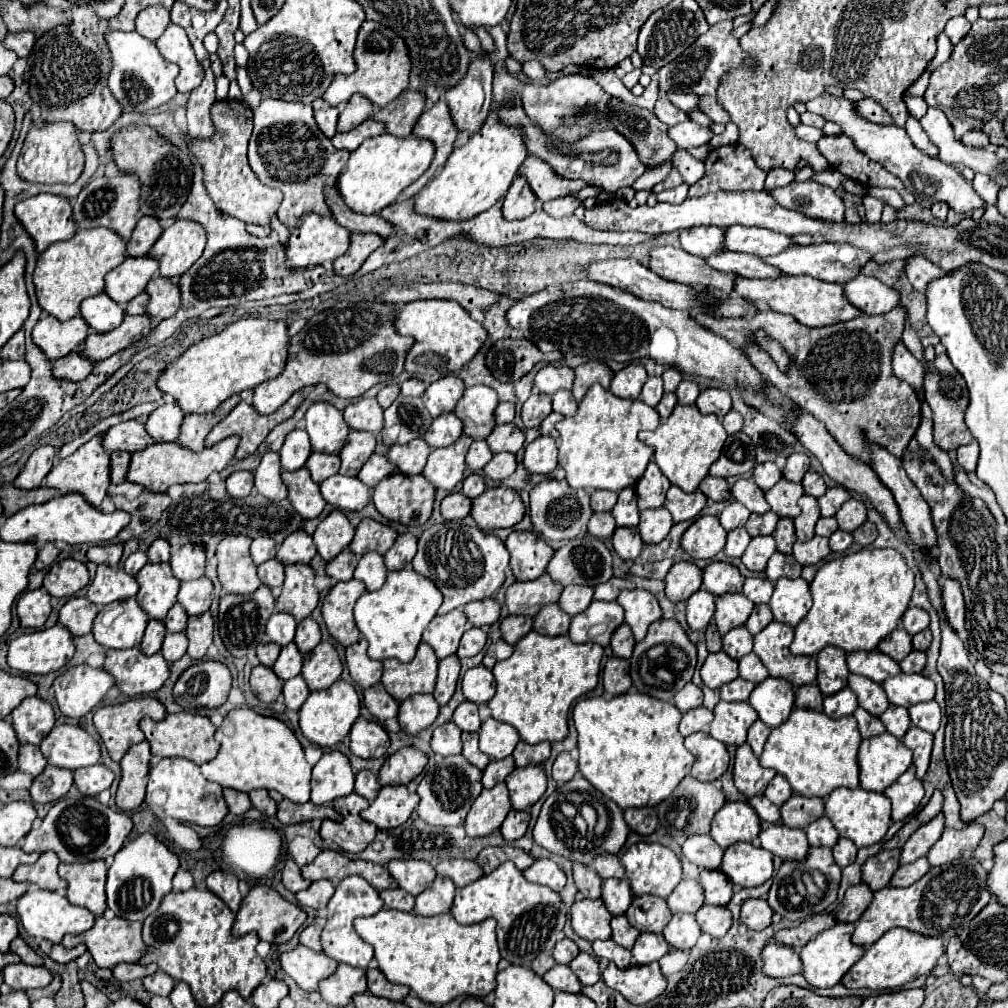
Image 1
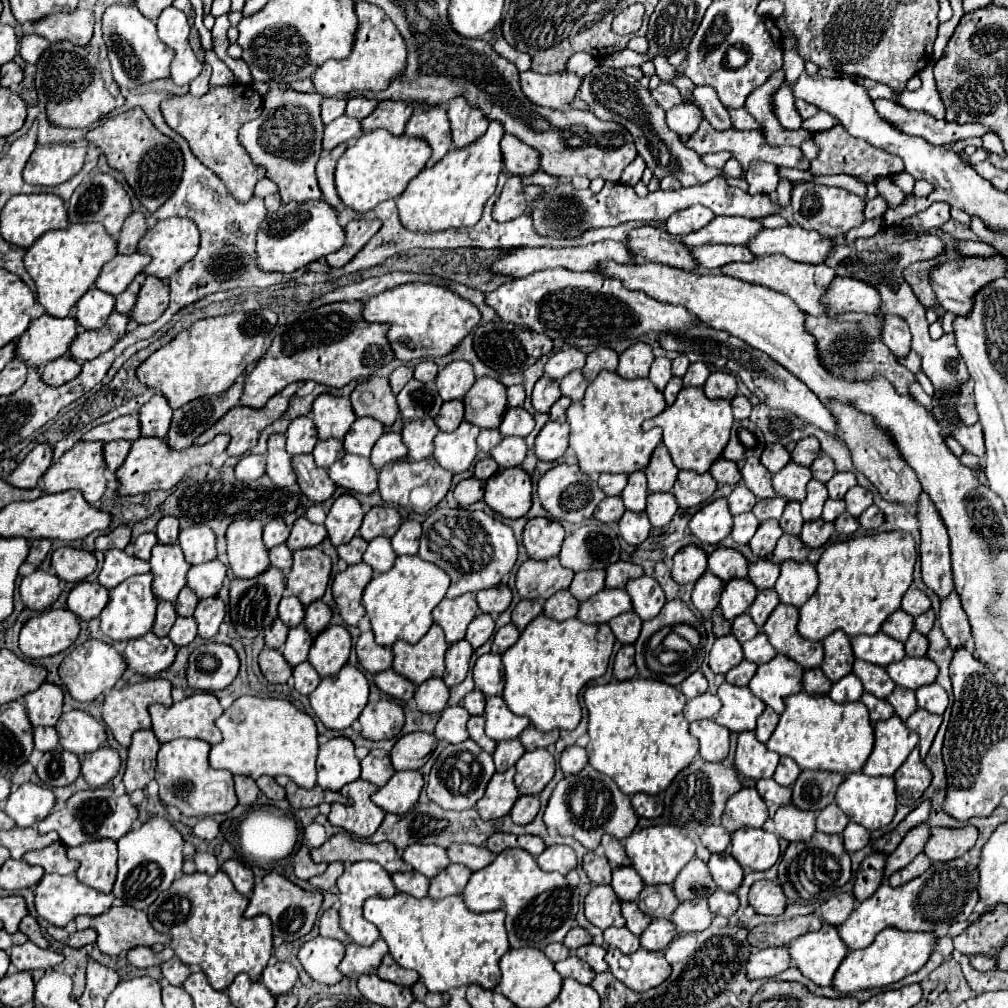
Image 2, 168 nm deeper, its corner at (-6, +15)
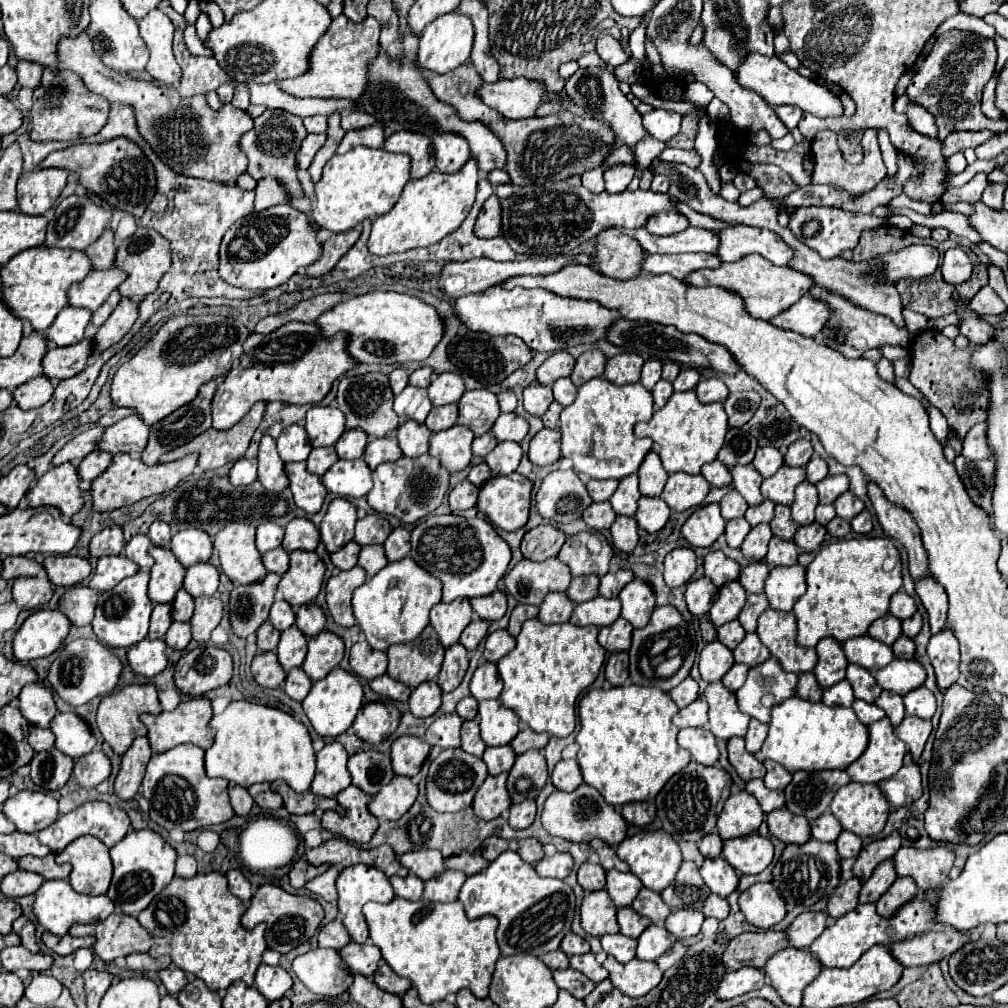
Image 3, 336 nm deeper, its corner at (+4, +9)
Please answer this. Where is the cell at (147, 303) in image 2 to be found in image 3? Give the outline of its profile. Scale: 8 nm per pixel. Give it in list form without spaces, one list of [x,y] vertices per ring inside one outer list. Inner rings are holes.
[[[123,298],[119,302],[119,306],[113,310],[113,314],[109,316],[109,320],[95,332],[95,336],[97,336],[95,352],[103,352],[109,346],[113,346],[115,342],[119,342],[131,330],[137,316],[139,316],[139,304],[133,302],[131,298]]]

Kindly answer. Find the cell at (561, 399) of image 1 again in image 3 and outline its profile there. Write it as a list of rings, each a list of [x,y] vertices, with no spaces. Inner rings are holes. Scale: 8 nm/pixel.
[[[561,378],[553,384],[553,394],[561,406],[569,406],[577,396],[577,386],[571,382],[571,378]]]

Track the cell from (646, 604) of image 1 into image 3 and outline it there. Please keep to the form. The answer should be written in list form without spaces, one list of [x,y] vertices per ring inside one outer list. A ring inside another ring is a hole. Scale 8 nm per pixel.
[[[631,580],[621,592],[621,616],[631,622],[635,628],[643,628],[649,624],[651,612],[655,608],[655,596],[651,586],[645,580]]]

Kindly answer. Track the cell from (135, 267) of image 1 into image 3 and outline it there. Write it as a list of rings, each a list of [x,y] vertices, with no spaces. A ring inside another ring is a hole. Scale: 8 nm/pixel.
[[[117,266],[109,270],[91,270],[83,282],[77,282],[69,288],[69,304],[95,312],[123,280],[125,272],[117,270]]]

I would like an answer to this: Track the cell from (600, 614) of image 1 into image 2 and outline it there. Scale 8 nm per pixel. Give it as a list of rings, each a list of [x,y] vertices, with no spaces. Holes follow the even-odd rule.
[[[603,588],[595,596],[581,602],[577,618],[587,624],[603,624],[627,610],[631,610],[631,600],[627,596],[627,590]]]

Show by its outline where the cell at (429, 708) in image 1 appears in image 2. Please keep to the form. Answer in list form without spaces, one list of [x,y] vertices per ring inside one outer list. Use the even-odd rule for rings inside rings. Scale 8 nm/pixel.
[[[429,678],[417,686],[413,698],[415,698],[417,710],[421,710],[425,714],[441,712],[449,700],[449,688],[445,686],[445,682],[441,678]]]

